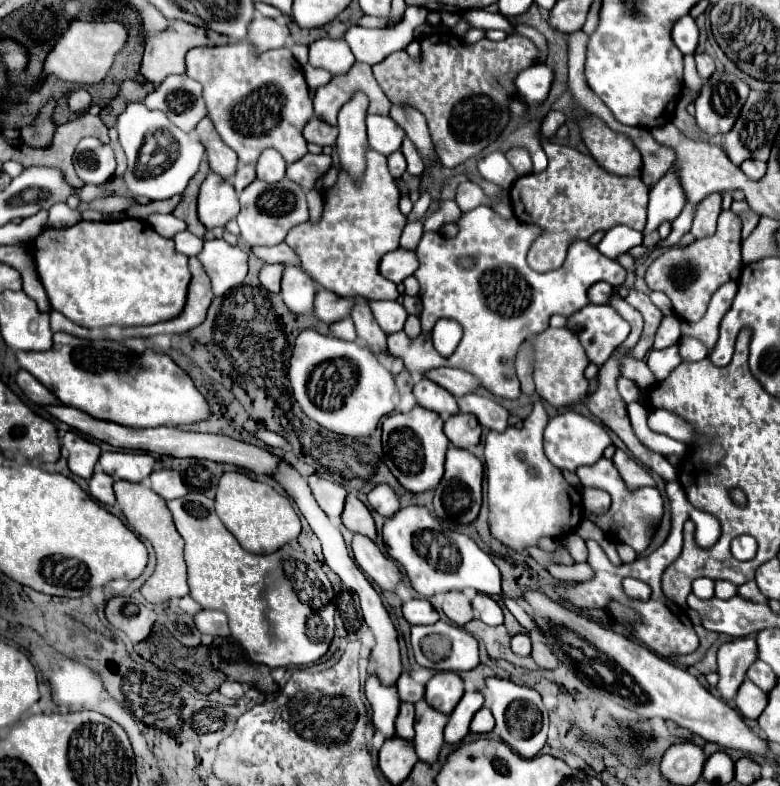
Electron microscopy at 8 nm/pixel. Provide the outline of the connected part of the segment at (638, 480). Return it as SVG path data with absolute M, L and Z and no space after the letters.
M617 451L613 457L613 463L615 463L615 467L617 467L617 471L619 471L619 475L625 481L629 491L635 491L635 489L645 487L645 485L655 485L651 475L641 465L637 465L627 453Z

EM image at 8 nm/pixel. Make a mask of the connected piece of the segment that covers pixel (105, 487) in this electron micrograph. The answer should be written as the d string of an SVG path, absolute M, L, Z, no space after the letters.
M99 465L93 473L93 477L89 479L89 491L97 501L101 501L105 505L113 505L113 501L115 501L113 479L107 473L103 473L103 469L99 469Z

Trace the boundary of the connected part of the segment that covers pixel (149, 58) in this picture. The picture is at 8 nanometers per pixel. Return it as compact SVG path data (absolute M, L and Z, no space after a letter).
M171 21L171 25L165 31L155 33L155 35L145 39L145 53L143 53L143 61L141 61L141 75L145 77L145 81L149 81L153 85L159 85L169 75L185 73L185 53L189 49L193 49L193 47L225 45L227 41L229 39L225 35L219 35L215 31L201 29L201 27L195 27L195 25L185 23L185 21Z

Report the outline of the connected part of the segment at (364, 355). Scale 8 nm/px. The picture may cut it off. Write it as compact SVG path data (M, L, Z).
M305 329L297 335L287 365L287 379L293 399L301 411L323 429L345 437L367 437L379 421L393 413L395 381L371 349L361 343L349 343L331 335Z

